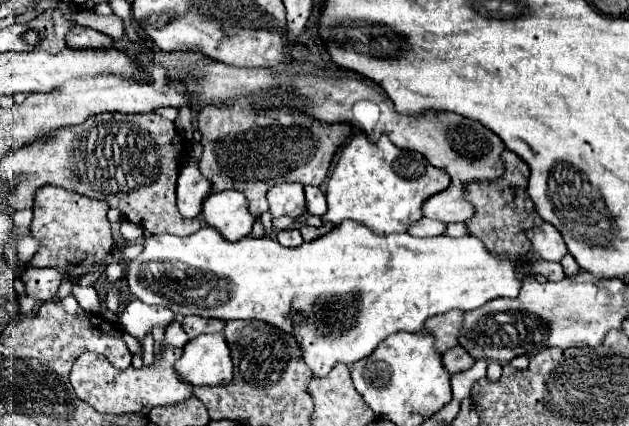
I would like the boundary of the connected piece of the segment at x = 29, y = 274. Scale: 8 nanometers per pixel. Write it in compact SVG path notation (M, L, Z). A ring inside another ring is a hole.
M24 269L20 275L26 285L26 295L36 299L38 303L52 301L62 277L54 269Z

